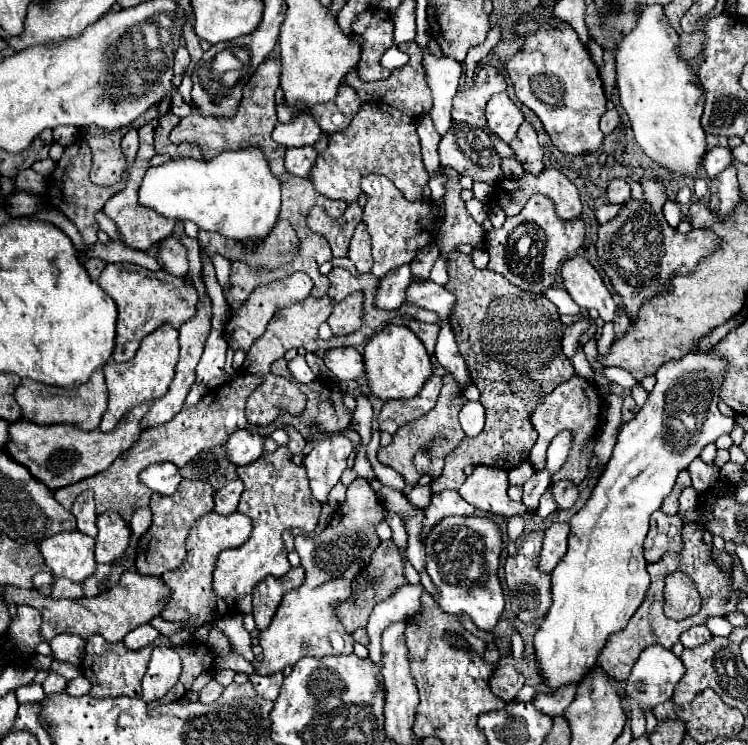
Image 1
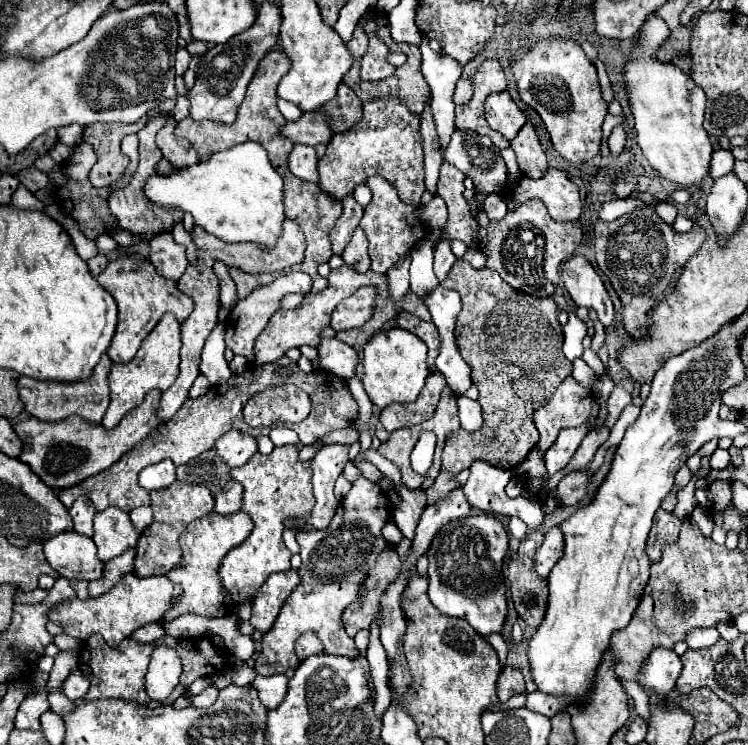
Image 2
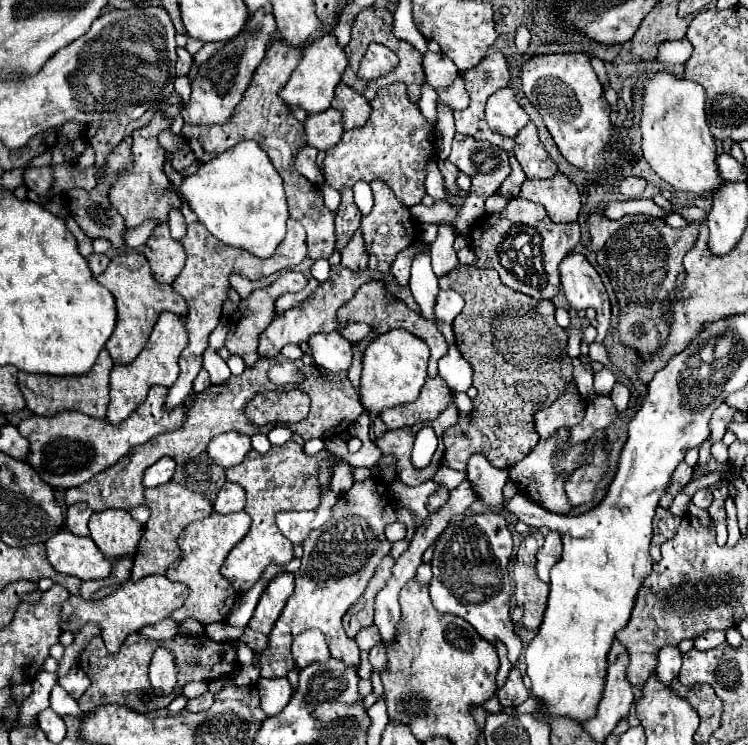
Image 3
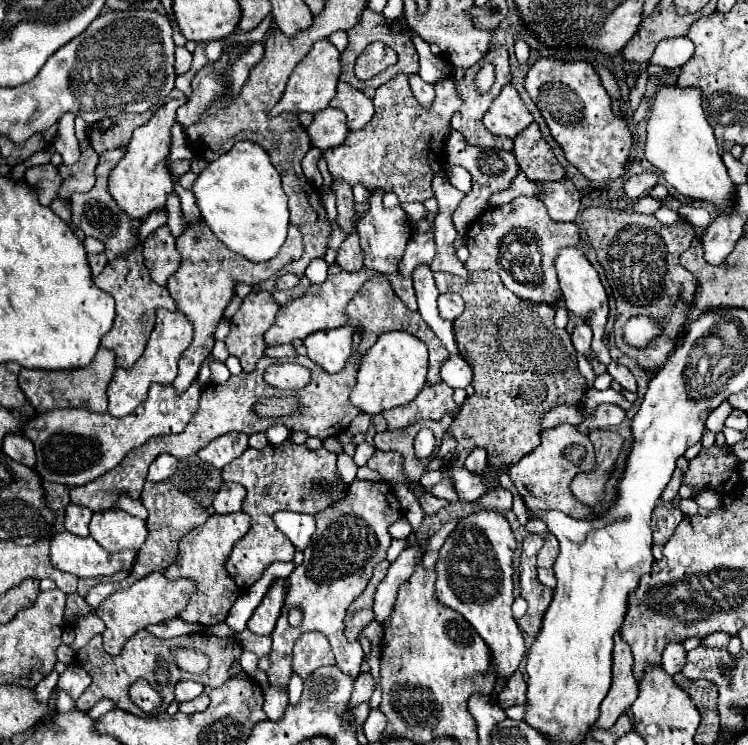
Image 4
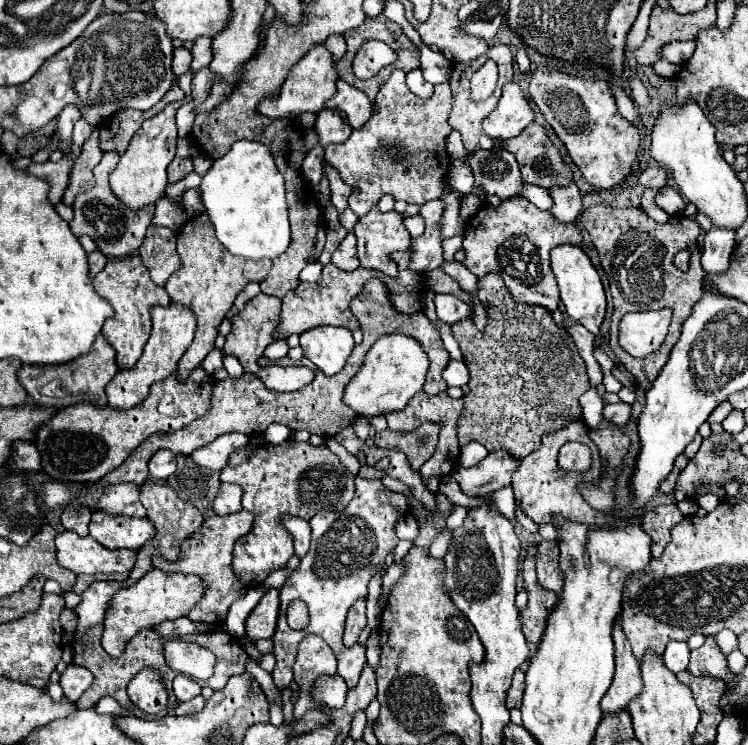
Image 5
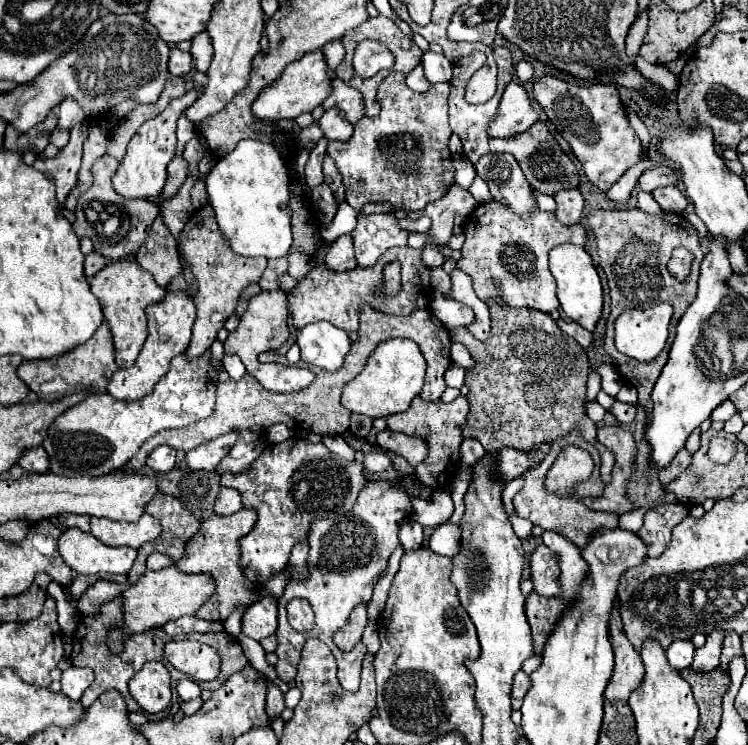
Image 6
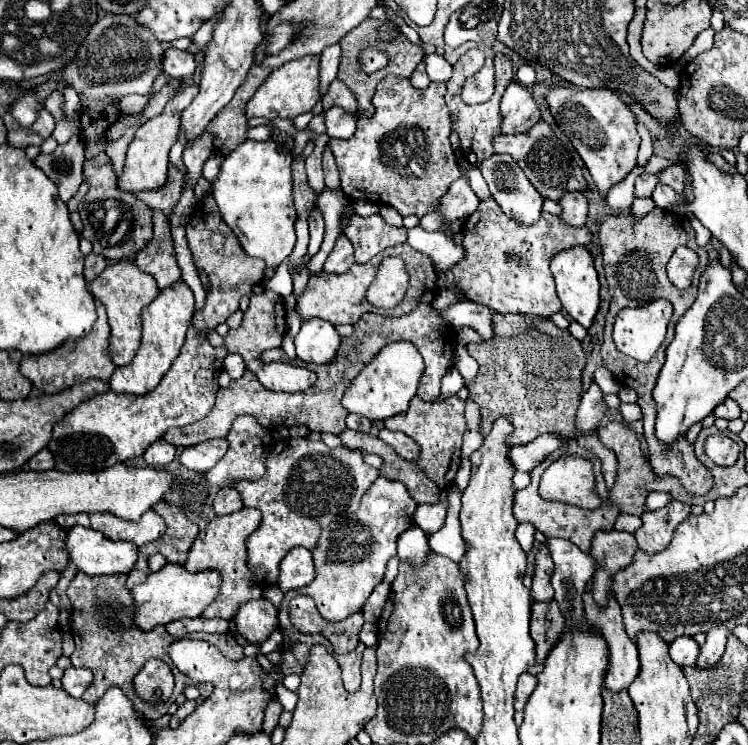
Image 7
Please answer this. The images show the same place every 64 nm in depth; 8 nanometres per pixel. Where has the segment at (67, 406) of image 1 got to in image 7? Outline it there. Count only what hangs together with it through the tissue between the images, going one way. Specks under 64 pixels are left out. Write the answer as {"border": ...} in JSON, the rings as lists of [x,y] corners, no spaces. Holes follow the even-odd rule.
{"border":[[[96,302],[96,308],[98,308],[98,320],[86,338],[70,340],[60,350],[48,352],[44,356],[24,356],[22,358],[20,372],[24,378],[28,378],[34,384],[36,390],[40,390],[42,394],[56,394],[56,392],[62,392],[62,390],[72,388],[76,384],[82,384],[84,380],[92,380],[92,378],[98,378],[102,382],[110,380],[112,372],[116,370],[116,366],[110,358],[110,350],[108,350],[110,326],[106,320],[104,306],[100,302]]]}

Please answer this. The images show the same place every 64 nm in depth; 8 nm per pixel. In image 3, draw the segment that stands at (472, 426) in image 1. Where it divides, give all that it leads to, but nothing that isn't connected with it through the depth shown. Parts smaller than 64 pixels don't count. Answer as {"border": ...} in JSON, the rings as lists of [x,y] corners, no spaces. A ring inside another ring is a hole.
{"border":[[[464,392],[454,394],[454,404],[456,404],[456,408],[458,408],[460,416],[464,416],[464,418],[472,416],[472,412],[474,412],[474,402],[472,402]]]}

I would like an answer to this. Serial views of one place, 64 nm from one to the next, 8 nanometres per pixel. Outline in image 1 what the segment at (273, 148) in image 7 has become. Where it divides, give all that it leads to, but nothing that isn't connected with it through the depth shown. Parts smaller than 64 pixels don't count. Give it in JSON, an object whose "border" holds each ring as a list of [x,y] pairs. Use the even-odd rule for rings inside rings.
{"border":[[[258,148],[222,152],[212,160],[176,158],[148,168],[138,204],[164,218],[192,220],[200,230],[218,232],[232,240],[264,238],[270,234],[280,212],[280,182],[270,172],[266,158]]]}

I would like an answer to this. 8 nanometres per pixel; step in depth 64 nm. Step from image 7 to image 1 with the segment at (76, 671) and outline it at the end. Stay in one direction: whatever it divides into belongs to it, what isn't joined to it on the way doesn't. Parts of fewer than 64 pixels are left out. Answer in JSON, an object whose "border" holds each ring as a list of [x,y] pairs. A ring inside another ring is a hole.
{"border":[[[78,676],[78,678],[70,680],[68,686],[66,686],[66,692],[68,692],[70,696],[84,696],[84,694],[88,694],[88,692],[90,692],[90,682],[88,682],[88,678],[86,678],[86,676]]]}

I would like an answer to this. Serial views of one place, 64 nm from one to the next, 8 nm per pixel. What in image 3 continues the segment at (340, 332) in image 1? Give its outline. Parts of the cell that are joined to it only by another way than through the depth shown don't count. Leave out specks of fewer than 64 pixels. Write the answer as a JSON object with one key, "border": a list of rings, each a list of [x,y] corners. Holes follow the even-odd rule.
{"border":[[[372,280],[372,282],[364,284],[364,286],[354,294],[354,298],[348,300],[348,304],[344,304],[344,306],[338,308],[338,314],[336,314],[338,324],[344,326],[344,324],[352,324],[352,322],[366,322],[366,324],[374,326],[378,332],[388,332],[388,330],[394,330],[394,328],[404,328],[404,330],[416,334],[416,336],[422,338],[422,340],[428,344],[428,348],[430,348],[428,376],[436,376],[436,374],[438,374],[438,360],[440,360],[440,358],[446,354],[446,350],[448,350],[448,344],[444,344],[444,336],[440,336],[440,330],[436,328],[434,322],[424,320],[424,316],[420,316],[420,314],[416,314],[414,310],[410,310],[404,302],[394,302],[394,300],[390,302],[390,300],[386,300],[386,298],[384,298],[384,292],[386,292],[386,290],[384,290],[384,282]]]}

